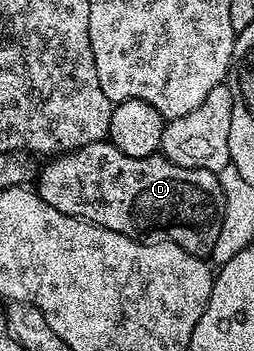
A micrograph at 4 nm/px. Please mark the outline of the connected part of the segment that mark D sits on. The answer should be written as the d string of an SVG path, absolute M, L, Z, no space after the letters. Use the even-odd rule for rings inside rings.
M109 139L97 140L47 160L50 161L43 166L38 176L36 191L40 198L44 198L44 202L48 202L48 206L60 210L60 214L74 216L77 220L89 220L101 228L135 238L141 237L141 232L158 232L154 234L161 234L194 256L205 257L213 253L216 238L220 238L222 210L226 203L218 181L219 173L185 168L173 164L161 154L132 158L123 154Z

